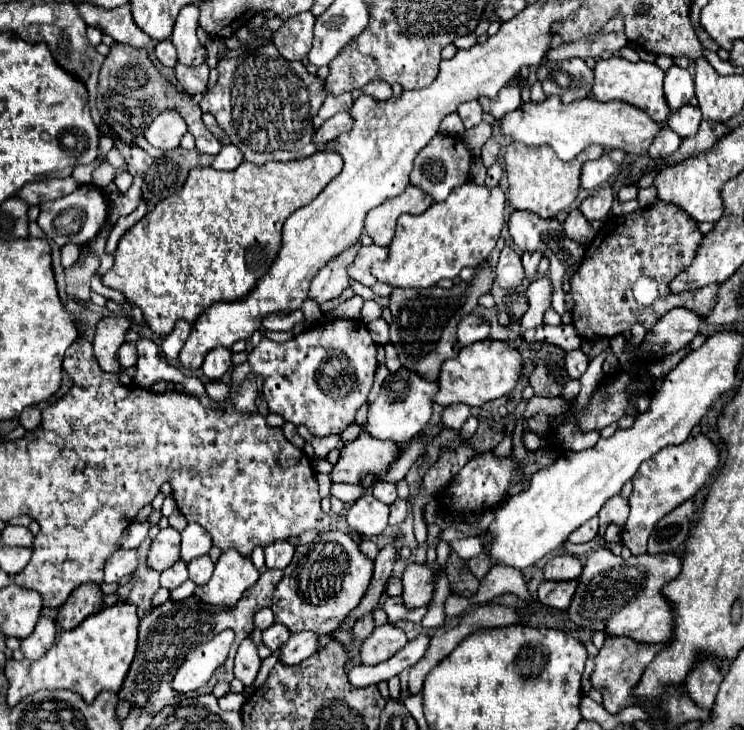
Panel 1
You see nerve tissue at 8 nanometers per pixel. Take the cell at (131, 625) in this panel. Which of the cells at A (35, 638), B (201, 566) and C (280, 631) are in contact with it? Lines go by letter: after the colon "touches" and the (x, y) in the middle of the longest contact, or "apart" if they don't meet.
A: touches (44, 653)
B: apart
C: apart

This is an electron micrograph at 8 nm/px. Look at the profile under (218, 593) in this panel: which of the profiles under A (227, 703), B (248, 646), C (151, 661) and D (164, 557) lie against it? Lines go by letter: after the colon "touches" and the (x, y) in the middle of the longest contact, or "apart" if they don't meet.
A: apart
B: apart
C: touches (226, 606)
D: apart

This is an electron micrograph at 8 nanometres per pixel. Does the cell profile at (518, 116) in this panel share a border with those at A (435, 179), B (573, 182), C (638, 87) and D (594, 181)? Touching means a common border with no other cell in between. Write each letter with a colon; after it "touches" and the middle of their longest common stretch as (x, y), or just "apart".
A: apart
B: touches (555, 152)
C: touches (629, 103)
D: touches (619, 149)

